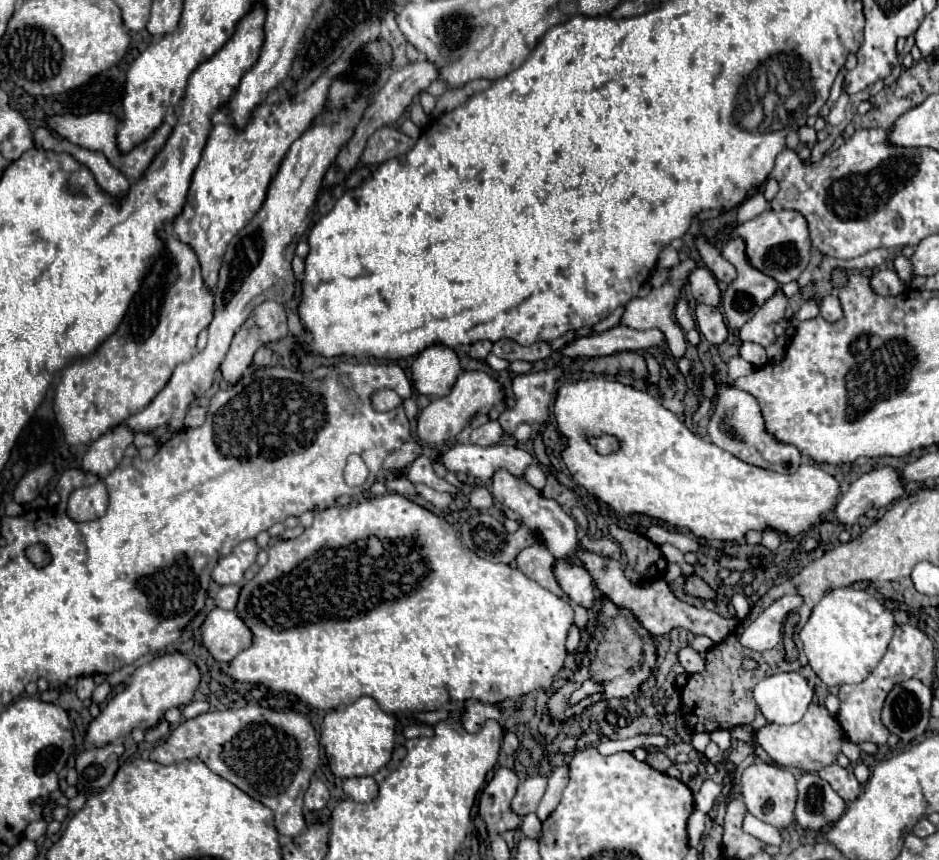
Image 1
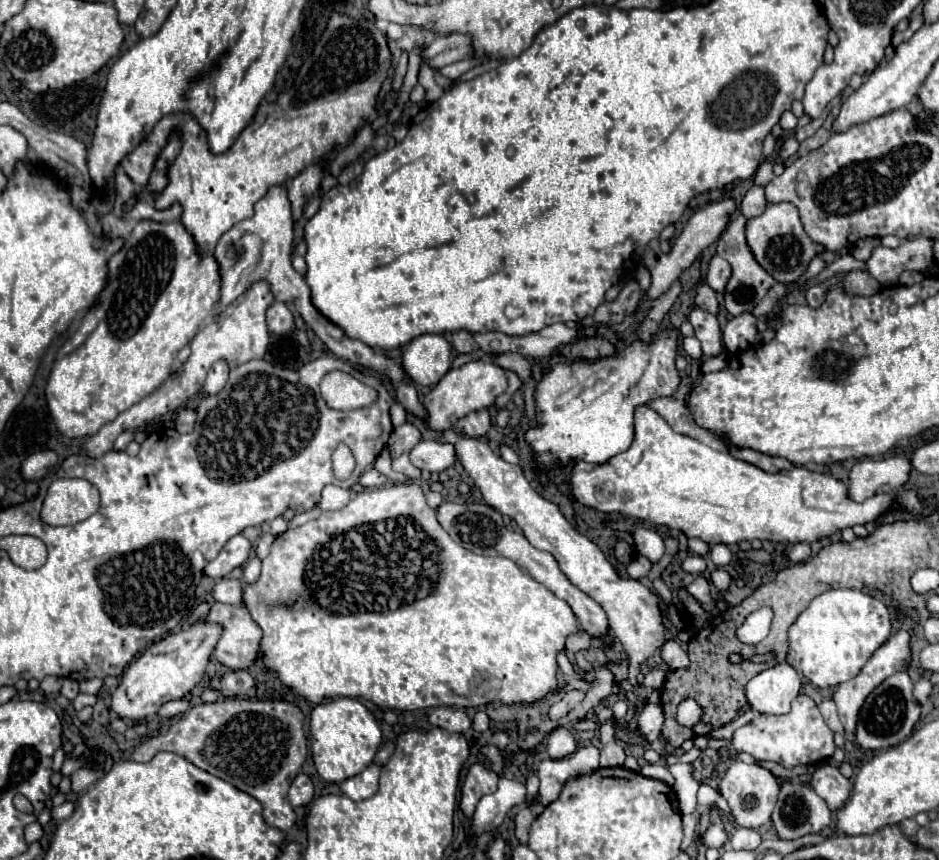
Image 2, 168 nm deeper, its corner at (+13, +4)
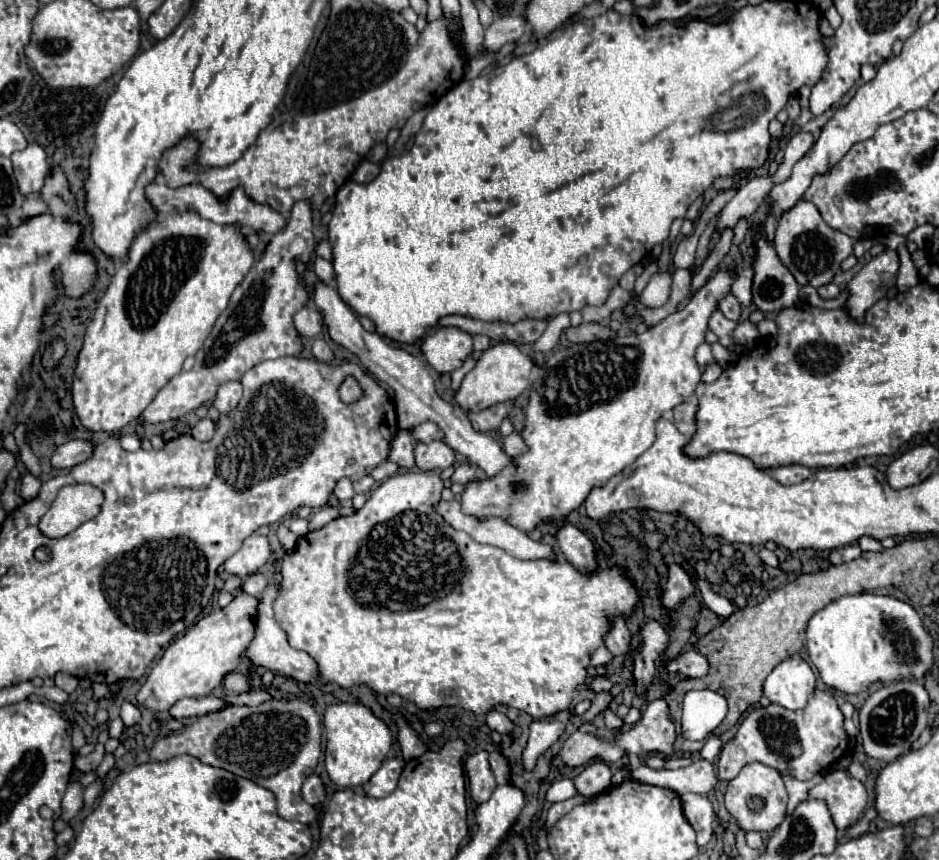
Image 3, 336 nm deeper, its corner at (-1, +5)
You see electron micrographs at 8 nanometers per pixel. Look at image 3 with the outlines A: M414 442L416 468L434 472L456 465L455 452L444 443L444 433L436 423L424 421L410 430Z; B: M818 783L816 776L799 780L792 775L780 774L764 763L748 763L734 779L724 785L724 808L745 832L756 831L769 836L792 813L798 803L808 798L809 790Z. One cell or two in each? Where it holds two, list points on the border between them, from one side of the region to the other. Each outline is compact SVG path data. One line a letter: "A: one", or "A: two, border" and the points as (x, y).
A: two, border (443, 440), (436, 439), (427, 443), (419, 441), (414, 444)
B: two, border (782, 774), (782, 781), (787, 792), (786, 811), (788, 813)

